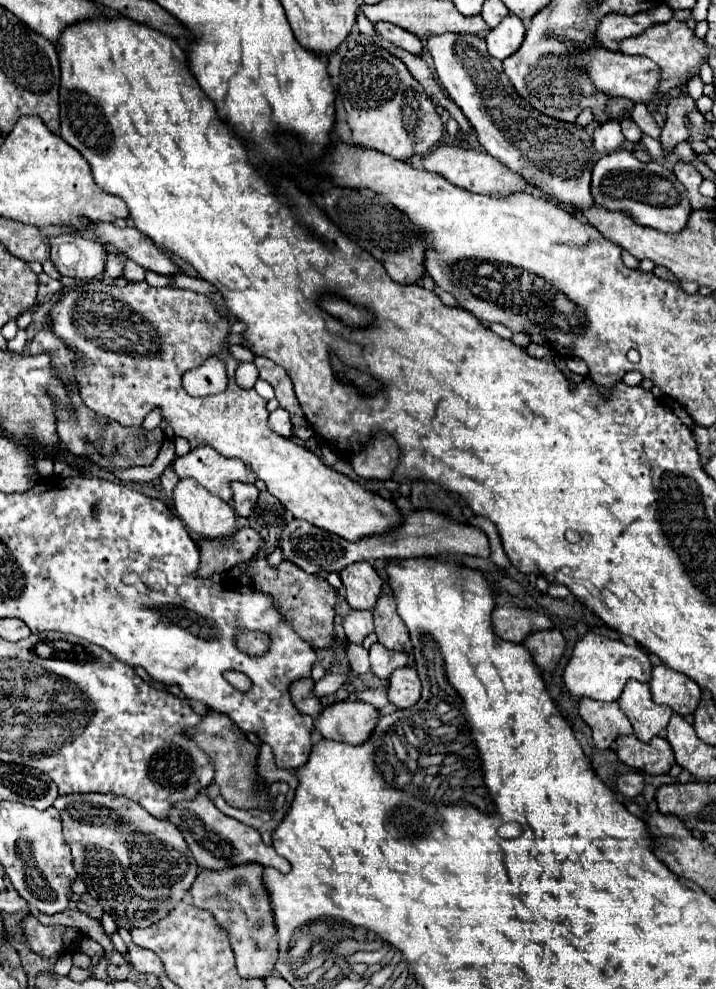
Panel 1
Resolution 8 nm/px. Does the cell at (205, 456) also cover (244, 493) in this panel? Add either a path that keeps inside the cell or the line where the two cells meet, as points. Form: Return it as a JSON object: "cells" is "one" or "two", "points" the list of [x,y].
{"cells":"two","points":[[231,504],[233,502],[233,490],[231,487],[231,483],[243,482],[246,484],[255,484]]}

